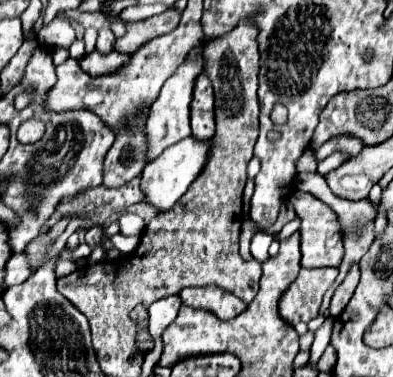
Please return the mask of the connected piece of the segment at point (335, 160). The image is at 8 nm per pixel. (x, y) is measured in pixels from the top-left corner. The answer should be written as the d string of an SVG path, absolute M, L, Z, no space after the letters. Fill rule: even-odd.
M335 152L329 157L318 163L317 172L322 176L326 175L331 170L340 166L343 162L349 159L349 155L343 152Z

